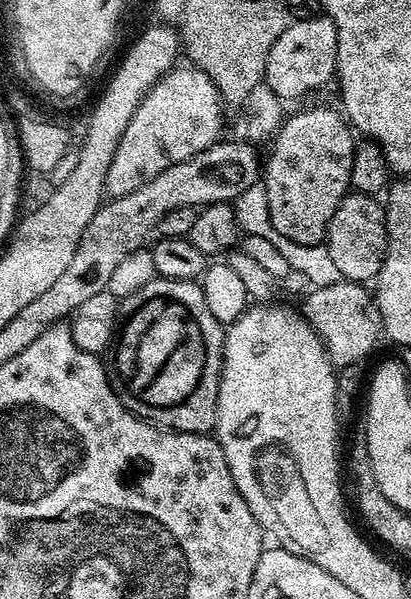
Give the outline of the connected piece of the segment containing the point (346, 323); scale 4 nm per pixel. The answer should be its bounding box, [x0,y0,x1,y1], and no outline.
[301,281,381,369]

